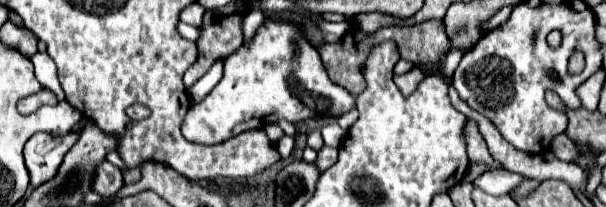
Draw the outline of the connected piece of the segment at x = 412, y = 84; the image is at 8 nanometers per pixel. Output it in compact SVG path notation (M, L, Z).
M413 67L409 73L399 75L399 77L395 77L393 81L395 81L395 85L403 91L403 95L411 95L411 93L417 89L417 85L423 81L423 77L425 77L423 69L421 69L421 67Z

